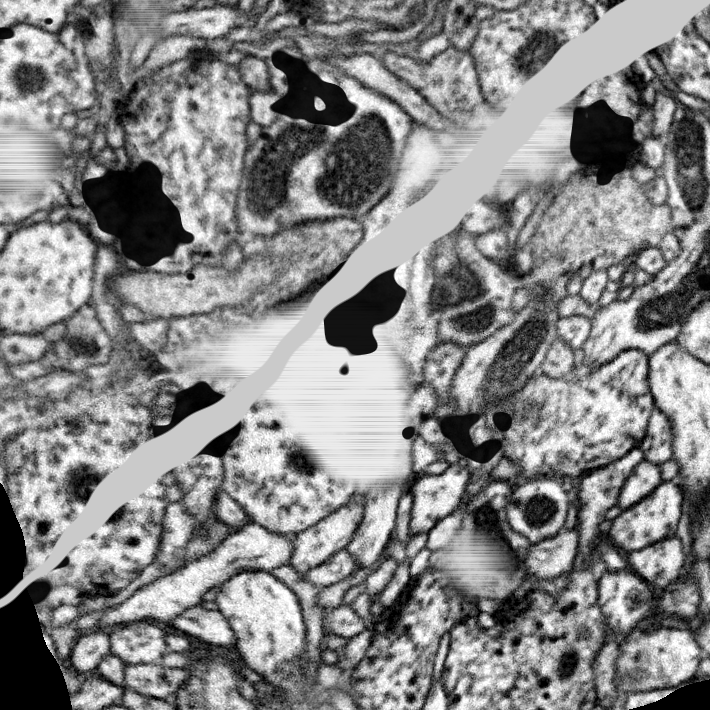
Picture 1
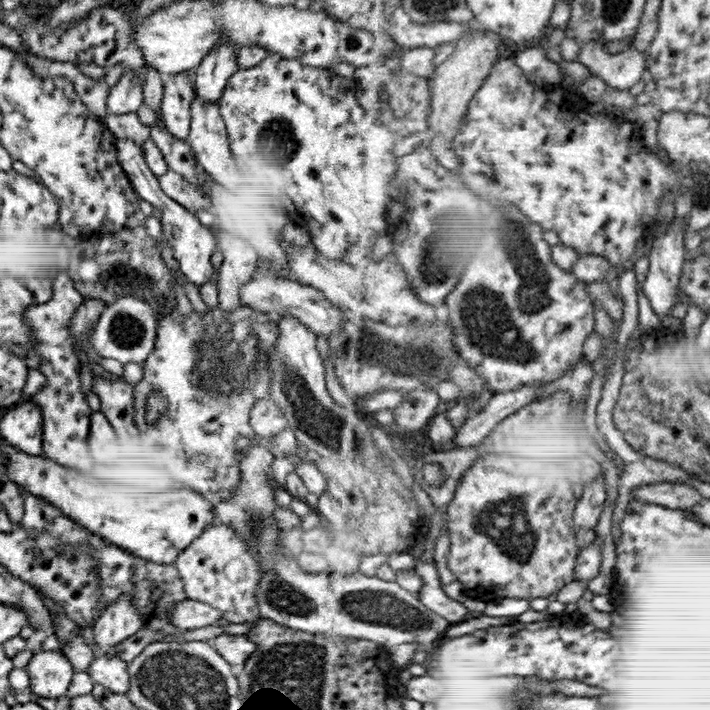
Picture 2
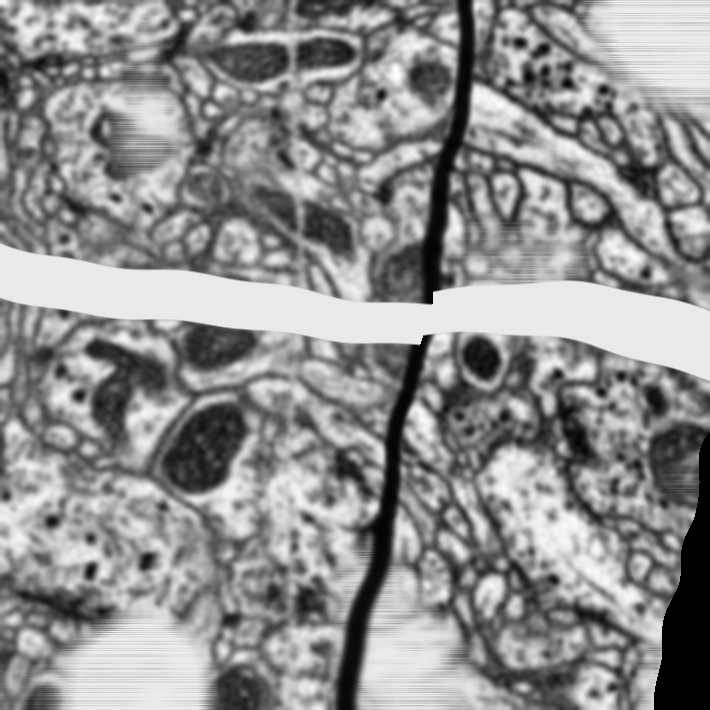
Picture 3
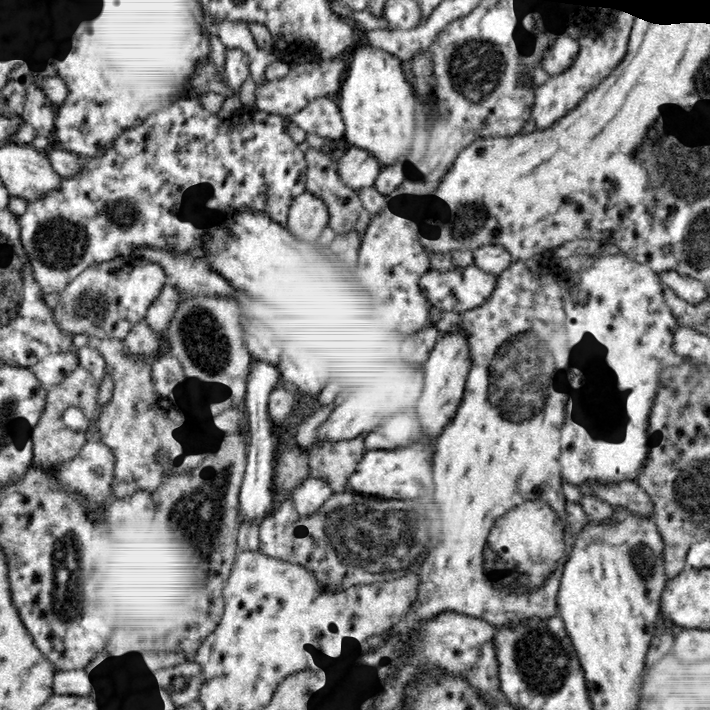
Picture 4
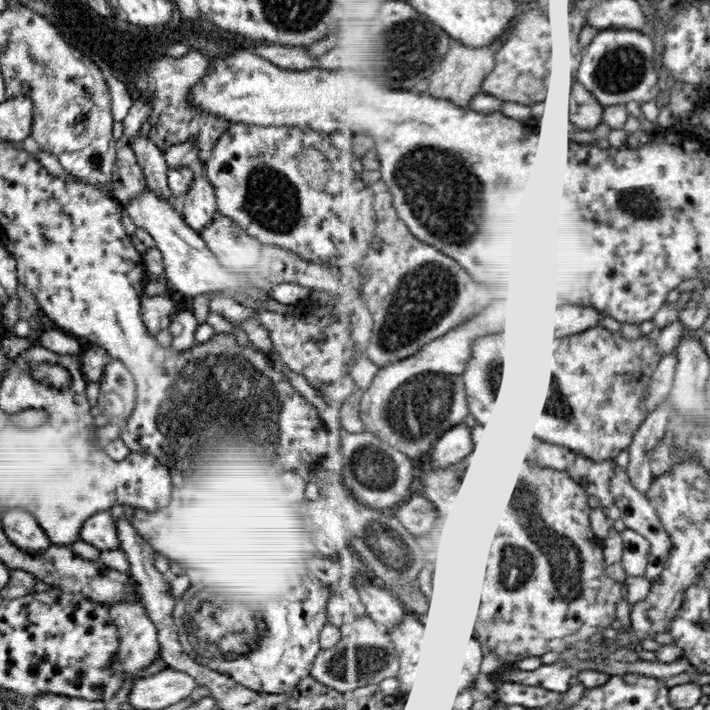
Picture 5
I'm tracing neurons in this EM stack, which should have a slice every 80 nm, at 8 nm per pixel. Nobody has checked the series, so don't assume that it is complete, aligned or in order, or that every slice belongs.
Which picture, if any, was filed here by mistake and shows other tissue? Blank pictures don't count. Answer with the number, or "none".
4

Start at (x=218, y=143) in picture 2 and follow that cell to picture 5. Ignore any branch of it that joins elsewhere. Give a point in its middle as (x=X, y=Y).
(x=236, y=250)

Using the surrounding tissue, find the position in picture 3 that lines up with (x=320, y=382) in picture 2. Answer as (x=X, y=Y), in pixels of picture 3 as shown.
(x=333, y=274)

